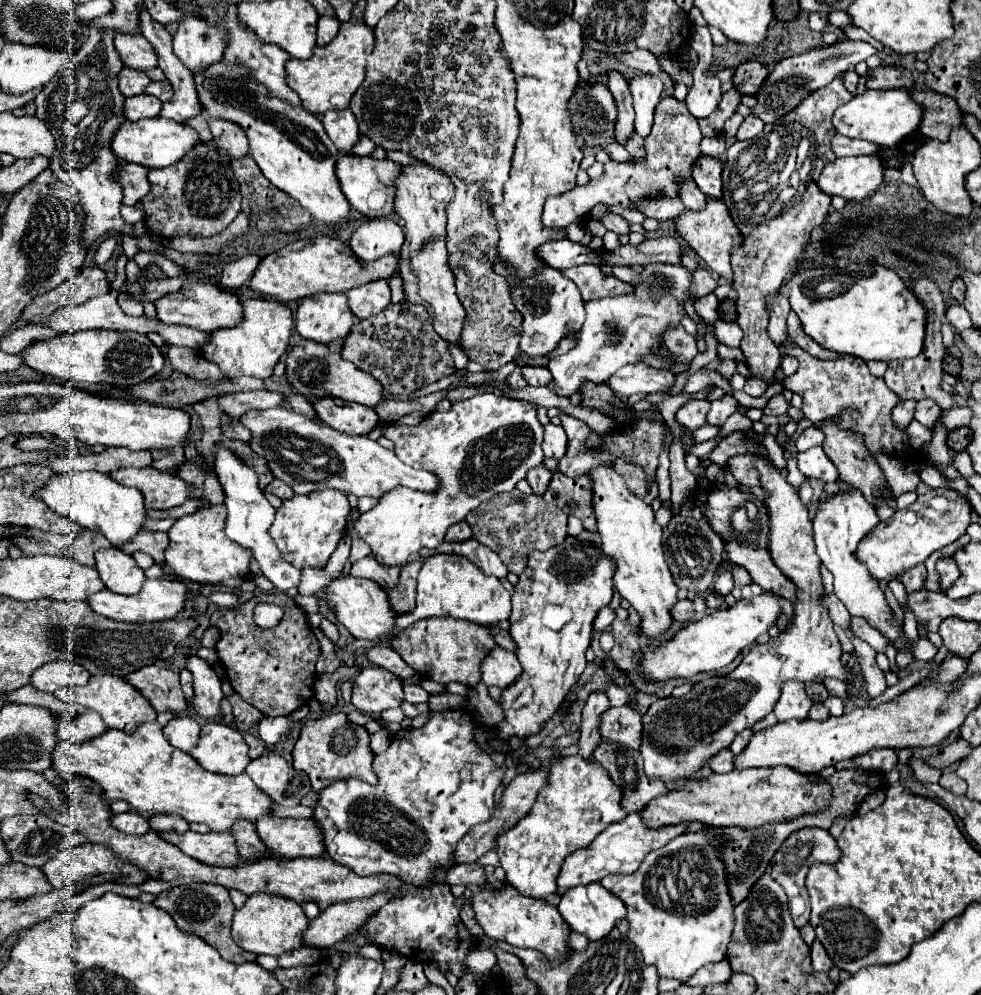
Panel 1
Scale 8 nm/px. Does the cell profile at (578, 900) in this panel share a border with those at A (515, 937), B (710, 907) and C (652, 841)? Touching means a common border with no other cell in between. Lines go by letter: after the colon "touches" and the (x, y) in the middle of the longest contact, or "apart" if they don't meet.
A: touches (564, 918)
B: touches (617, 896)
C: touches (579, 885)

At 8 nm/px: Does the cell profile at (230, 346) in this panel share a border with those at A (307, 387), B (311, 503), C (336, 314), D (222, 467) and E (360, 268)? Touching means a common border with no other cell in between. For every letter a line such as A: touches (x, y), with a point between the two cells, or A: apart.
A: touches (288, 350)
B: apart
C: touches (294, 323)
D: apart
E: touches (270, 298)

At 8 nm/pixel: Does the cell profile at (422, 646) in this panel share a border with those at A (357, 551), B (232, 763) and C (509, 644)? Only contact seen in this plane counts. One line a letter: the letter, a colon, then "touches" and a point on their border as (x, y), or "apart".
A: apart
B: apart
C: touches (494, 636)

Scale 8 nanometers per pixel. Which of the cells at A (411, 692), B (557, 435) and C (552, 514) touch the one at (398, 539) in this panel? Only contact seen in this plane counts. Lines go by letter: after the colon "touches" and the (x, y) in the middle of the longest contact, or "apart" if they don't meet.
A: apart
B: touches (542, 442)
C: touches (488, 500)

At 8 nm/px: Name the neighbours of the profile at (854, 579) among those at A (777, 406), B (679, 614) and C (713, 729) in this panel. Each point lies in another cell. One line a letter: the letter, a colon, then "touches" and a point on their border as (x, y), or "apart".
A: apart
B: apart
C: touches (814, 542)

